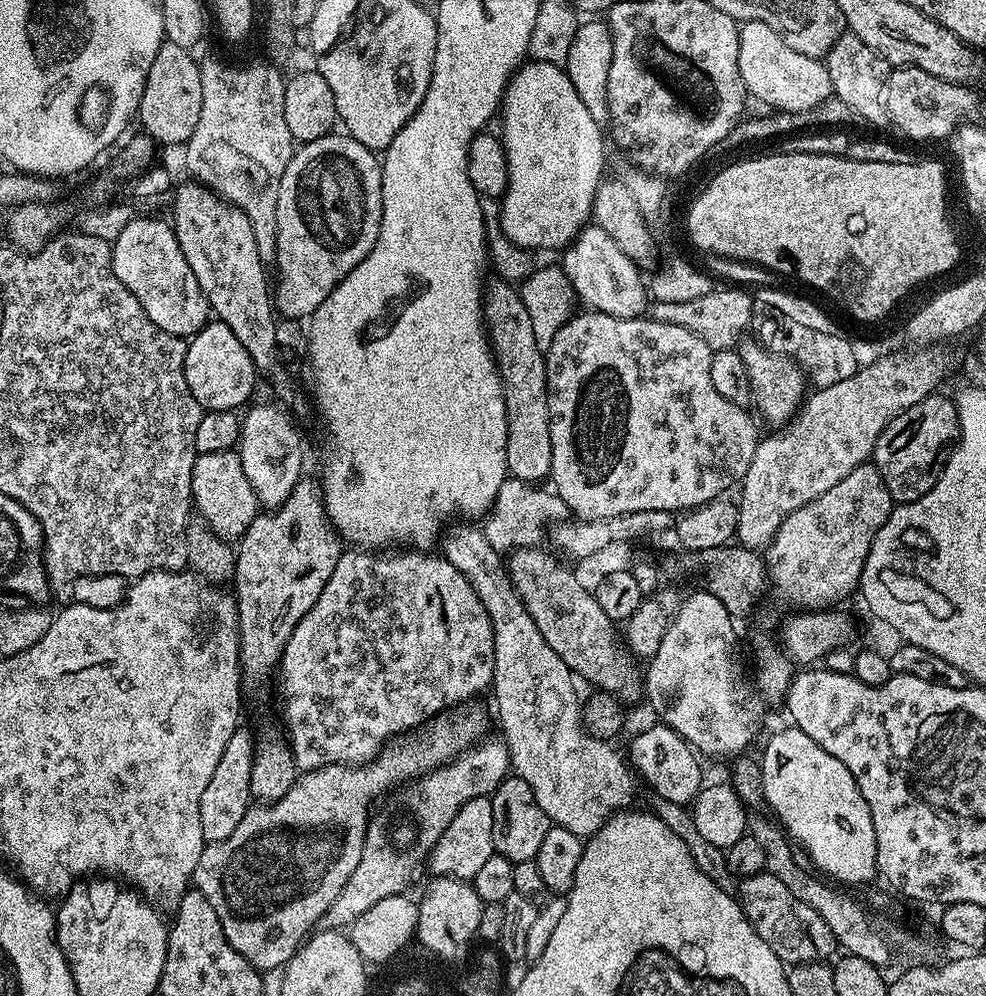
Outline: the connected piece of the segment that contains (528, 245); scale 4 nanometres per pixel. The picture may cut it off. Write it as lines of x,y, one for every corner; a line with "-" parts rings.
529,59
520,65
512,74
512,79
508,82
508,88
504,92
502,107
498,113
498,124
504,127
502,141
504,143
506,166
508,167
508,185
505,188
504,195
499,201
500,212
499,219
501,232
512,243
527,250
534,248
557,248
563,250
579,236
580,232
592,220
592,207
594,206
594,194
598,190
601,180
605,179
604,172
604,136
606,140
605,129
594,118
590,118
590,110
578,98
578,90
574,90
574,82
570,82
567,71
561,65
542,62
541,60

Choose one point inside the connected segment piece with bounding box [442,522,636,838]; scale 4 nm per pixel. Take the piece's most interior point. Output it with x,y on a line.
579,780

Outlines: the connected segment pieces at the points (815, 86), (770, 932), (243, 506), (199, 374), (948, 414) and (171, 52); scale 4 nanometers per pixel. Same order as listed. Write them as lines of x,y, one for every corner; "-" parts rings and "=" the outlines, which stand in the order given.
746,20
740,24
738,74
742,74
745,93
751,99
753,96
761,100
768,110
801,112
832,96
827,63
815,56
798,54
798,50
790,50
784,39
761,20
=
770,871
759,872
757,876
745,876
738,884
738,899
746,918
754,926
754,930
778,954
785,965
811,964
824,962
838,945
830,926
822,919
822,914
806,902
794,898
790,890
786,890
786,882
778,882
=
239,451
197,455
192,471
192,503
199,519
223,540
236,542
246,534
258,514
258,505
254,486
250,486
242,470
=
213,319
205,328
191,337
187,345
184,359
186,386
190,386
190,394
194,394
201,408
210,412
240,410
253,399
251,396
256,388
258,373
250,354
242,343
238,342
237,335
230,330
230,326
221,320
=
933,394
922,398
922,402
898,414
878,438
874,463
883,474
886,490
890,490
896,504
914,502
936,485
948,461
948,453
960,439
956,405
949,397
947,400
940,395
=
164,43
154,54
154,63
150,66
150,74
146,74
146,86
142,90
140,99
140,110
138,113
138,124
145,133
156,141
157,145
180,144
187,145
188,139
194,134
194,126
198,126
198,118
202,114
202,74
197,57
192,57
193,53
182,46

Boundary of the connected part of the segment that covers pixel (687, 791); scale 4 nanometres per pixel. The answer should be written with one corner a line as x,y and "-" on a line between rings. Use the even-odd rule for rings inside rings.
656,722
653,728
642,729
633,738
630,760
639,777
641,774
652,787
651,791
657,796
666,798
666,802
691,805
700,789
706,784
704,772
700,769
702,760
697,750
663,722

